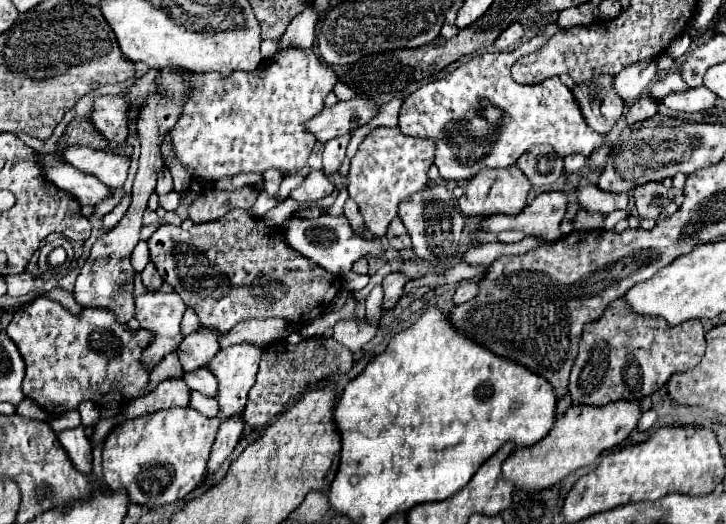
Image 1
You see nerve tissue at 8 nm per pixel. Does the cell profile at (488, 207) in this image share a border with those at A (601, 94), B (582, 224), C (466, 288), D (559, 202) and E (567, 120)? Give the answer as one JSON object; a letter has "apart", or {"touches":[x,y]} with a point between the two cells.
{"A":"apart","B":"apart","C":"apart","D":{"touches":[504,214]},"E":{"touches":[490,168]}}

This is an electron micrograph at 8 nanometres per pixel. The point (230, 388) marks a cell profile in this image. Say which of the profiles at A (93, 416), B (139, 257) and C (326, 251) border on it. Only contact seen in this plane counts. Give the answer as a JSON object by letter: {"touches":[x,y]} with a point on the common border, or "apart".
{"A":"apart","B":"apart","C":"apart"}

